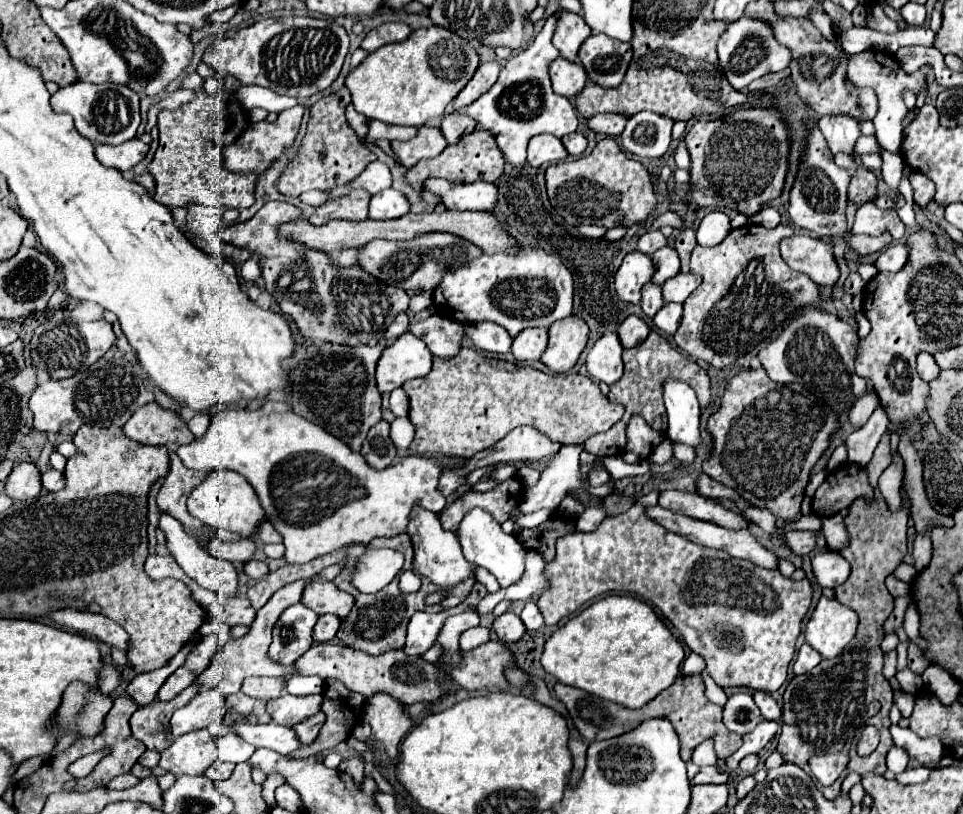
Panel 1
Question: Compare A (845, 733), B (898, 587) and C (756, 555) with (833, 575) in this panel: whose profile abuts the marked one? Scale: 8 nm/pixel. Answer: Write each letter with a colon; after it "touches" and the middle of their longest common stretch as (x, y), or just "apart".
A: touches (850, 570)
B: apart
C: apart

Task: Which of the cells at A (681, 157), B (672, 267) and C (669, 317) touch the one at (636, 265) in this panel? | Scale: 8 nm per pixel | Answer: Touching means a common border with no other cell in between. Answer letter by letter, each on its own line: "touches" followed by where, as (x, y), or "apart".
A: apart
B: touches (654, 267)
C: apart

